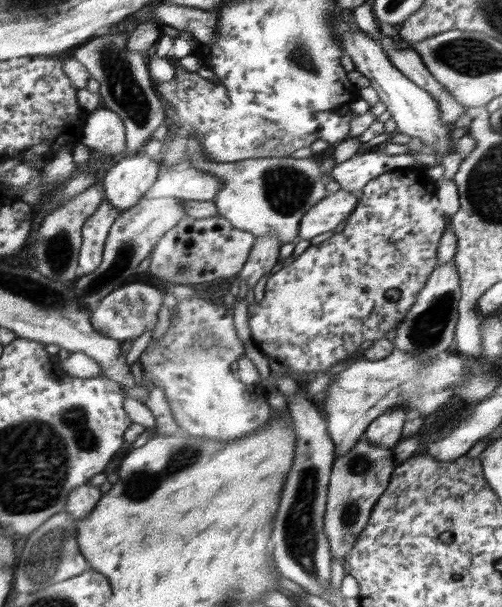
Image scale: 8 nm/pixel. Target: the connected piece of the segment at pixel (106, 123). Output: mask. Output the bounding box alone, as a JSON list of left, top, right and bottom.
[82,106,127,156]

